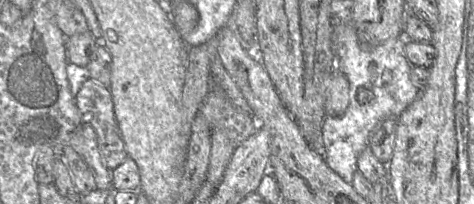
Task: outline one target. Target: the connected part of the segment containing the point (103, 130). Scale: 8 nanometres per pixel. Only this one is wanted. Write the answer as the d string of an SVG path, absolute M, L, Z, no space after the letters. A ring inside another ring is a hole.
M89 77L81 78L75 101L82 120L95 131L98 148L105 166L112 171L128 155L116 122L109 88Z

